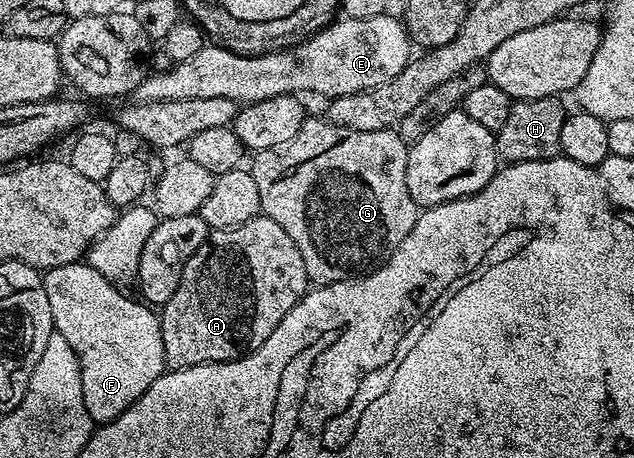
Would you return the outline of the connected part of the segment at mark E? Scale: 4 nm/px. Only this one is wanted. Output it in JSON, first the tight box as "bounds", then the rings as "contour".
{"bounds":[134,16,414,103],"contour":[[[392,16],[336,19],[328,28],[312,34],[291,49],[279,49],[277,53],[264,53],[261,57],[239,57],[229,49],[208,43],[191,59],[153,72],[153,77],[152,74],[145,76],[134,90],[134,97],[137,101],[230,99],[251,103],[283,93],[317,93],[323,99],[354,95],[354,91],[366,91],[394,79],[413,56],[414,45],[403,20]]]}

